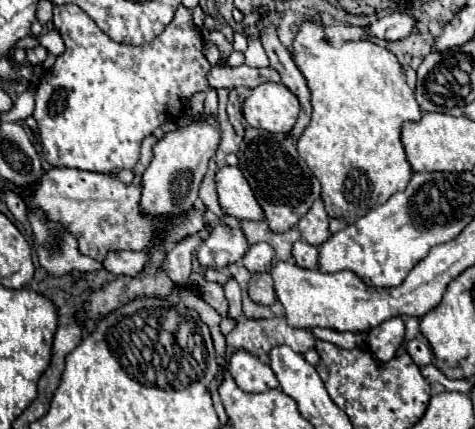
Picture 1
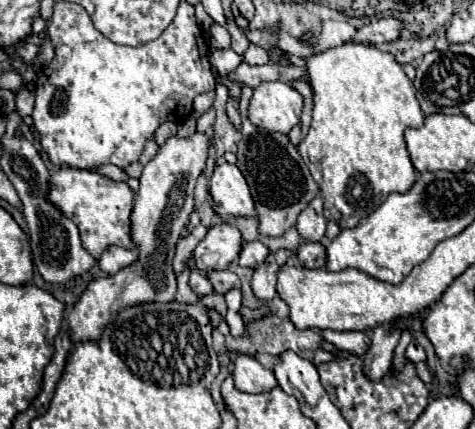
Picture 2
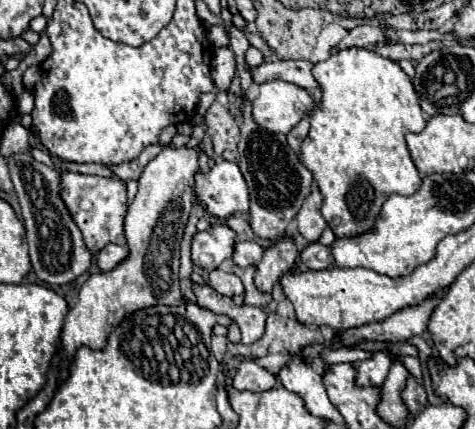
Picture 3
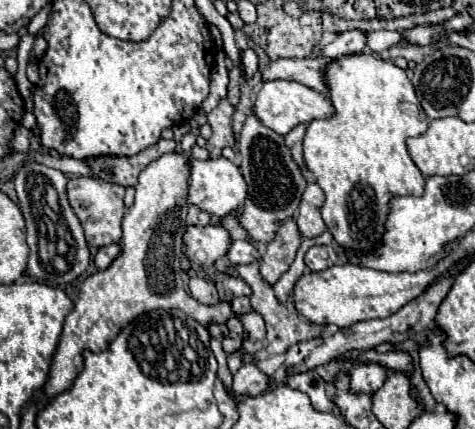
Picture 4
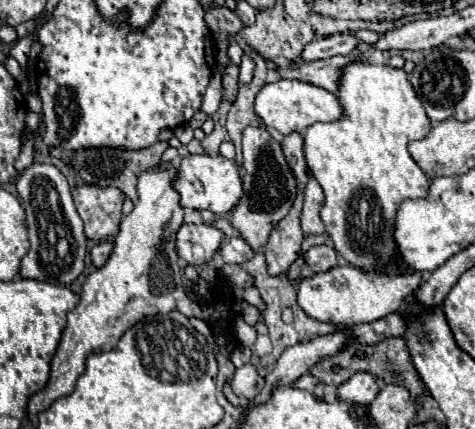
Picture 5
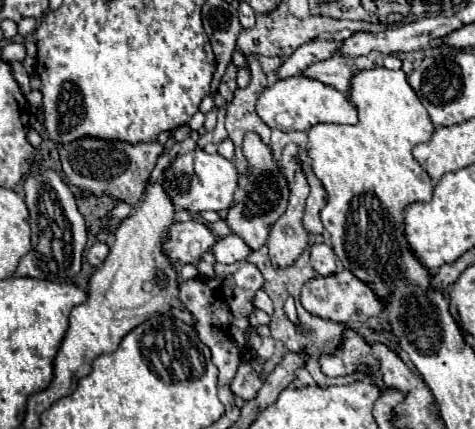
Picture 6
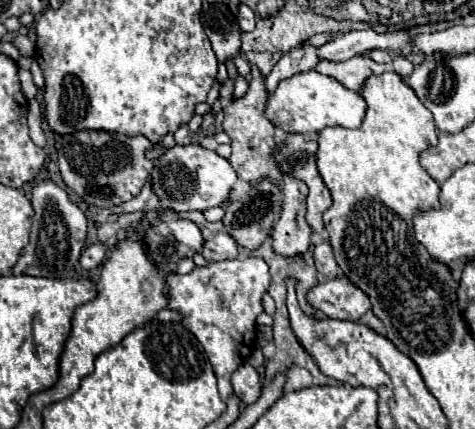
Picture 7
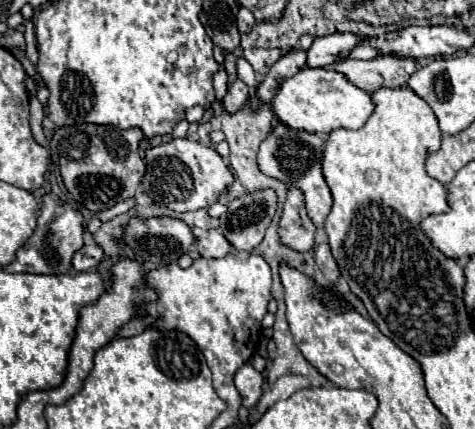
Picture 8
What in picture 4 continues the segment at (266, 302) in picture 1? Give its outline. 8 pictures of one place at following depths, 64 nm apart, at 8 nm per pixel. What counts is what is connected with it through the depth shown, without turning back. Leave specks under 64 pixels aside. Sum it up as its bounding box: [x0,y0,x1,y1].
[260,218,300,284]

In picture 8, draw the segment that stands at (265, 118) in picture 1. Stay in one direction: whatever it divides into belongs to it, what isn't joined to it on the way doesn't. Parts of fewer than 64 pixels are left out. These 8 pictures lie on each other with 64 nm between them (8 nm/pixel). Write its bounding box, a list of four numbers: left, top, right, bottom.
[272,68,372,134]

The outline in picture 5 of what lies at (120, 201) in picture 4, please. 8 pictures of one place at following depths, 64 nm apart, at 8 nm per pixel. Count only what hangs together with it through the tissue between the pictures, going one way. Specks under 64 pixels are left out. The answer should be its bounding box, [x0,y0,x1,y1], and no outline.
[72,184,124,242]

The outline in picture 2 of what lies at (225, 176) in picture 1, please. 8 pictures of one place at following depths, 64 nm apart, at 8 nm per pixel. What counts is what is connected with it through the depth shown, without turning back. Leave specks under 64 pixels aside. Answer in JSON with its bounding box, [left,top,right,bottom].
[210,164,256,216]

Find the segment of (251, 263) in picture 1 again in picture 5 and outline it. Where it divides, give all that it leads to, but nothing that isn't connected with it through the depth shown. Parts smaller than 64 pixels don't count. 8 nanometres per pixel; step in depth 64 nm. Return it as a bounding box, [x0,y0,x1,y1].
[220,238,254,264]

